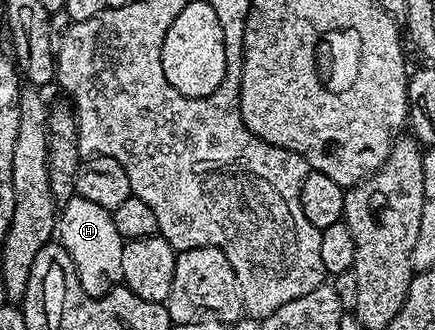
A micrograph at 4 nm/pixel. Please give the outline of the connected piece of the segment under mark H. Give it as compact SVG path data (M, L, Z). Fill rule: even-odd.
M72 196L58 213L57 240L67 251L69 258L73 258L73 266L85 294L104 296L106 292L111 292L123 284L121 250L125 241L121 234L117 234L117 226L113 226L113 218L108 209L96 206L86 198Z

